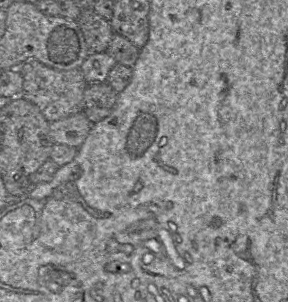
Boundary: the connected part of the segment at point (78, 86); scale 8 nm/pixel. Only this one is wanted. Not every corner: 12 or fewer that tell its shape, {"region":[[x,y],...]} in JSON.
{"region":[[37,60],[18,70],[19,96],[48,122],[83,112],[80,69]]}

